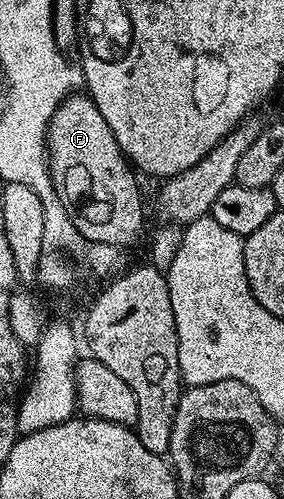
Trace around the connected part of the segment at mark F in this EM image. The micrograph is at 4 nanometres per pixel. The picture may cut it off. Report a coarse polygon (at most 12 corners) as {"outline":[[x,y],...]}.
{"outline":[[91,96],[48,123],[48,169],[96,244],[144,228],[137,173]]}

